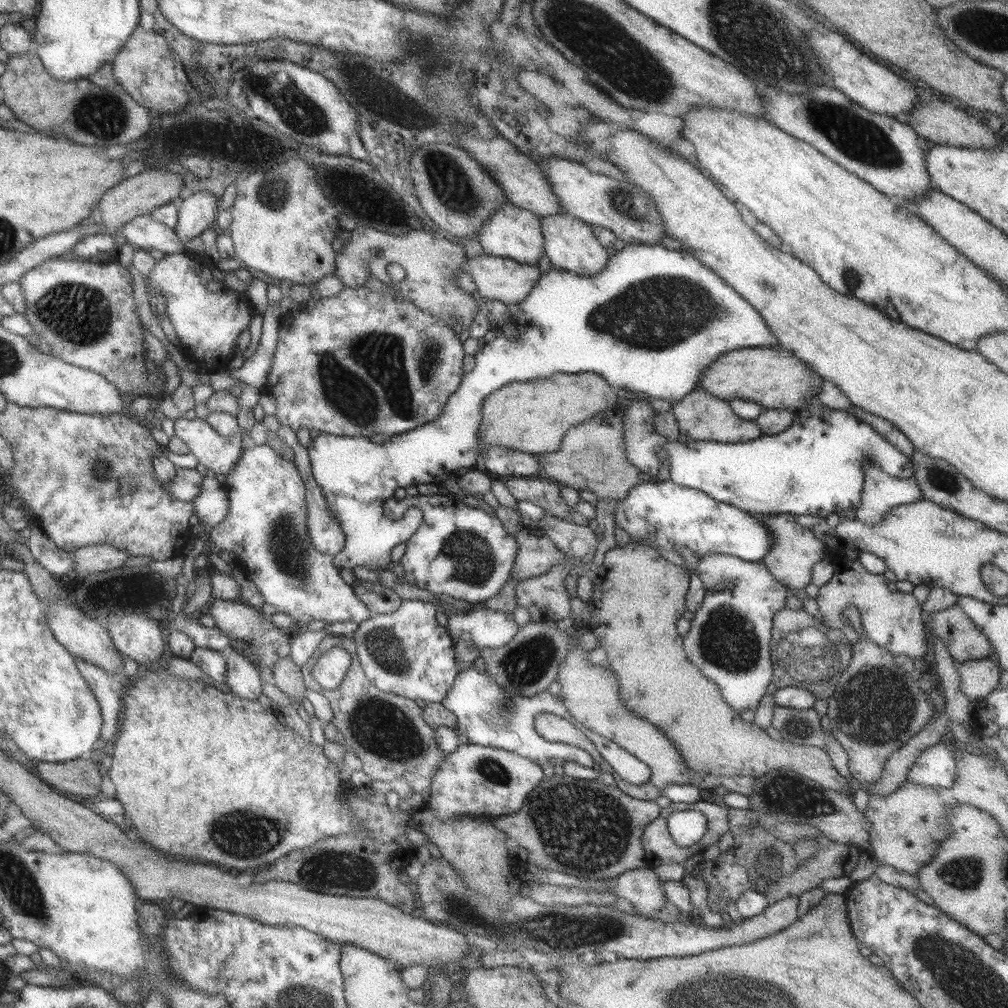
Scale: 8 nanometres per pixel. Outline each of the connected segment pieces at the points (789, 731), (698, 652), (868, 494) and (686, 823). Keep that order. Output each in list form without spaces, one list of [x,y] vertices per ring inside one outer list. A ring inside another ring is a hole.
[[[774,705],[771,725],[780,733],[783,741],[824,750],[829,755],[835,770],[849,780],[847,753],[833,736],[823,731],[819,719],[819,714],[813,707],[797,709]]]
[[[709,553],[696,560],[704,597],[691,618],[687,634],[682,636],[687,660],[702,676],[717,684],[733,711],[755,710],[772,679],[769,656],[772,618],[777,610],[786,607],[789,593],[762,562],[747,562],[721,553]],[[719,583],[727,583],[727,588],[715,591]]]
[[[866,461],[863,469],[861,501],[855,507],[854,517],[866,526],[876,526],[880,519],[897,505],[912,503],[923,498],[913,476],[893,478]]]
[[[696,808],[673,810],[667,817],[668,833],[677,846],[697,842],[707,832],[707,819]]]

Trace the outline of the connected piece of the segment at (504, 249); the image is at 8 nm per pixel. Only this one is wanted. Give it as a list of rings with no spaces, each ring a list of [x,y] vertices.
[[[505,203],[481,225],[475,239],[483,254],[515,260],[518,263],[537,264],[539,256],[545,253],[540,219],[533,212]]]

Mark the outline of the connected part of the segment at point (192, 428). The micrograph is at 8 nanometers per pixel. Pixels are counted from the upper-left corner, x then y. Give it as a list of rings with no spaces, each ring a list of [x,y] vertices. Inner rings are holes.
[[[182,416],[182,418],[173,422],[174,436],[181,438],[181,440],[187,445],[189,454],[196,459],[197,463],[203,465],[214,473],[225,475],[231,471],[245,448],[243,444],[241,444],[239,433],[233,434],[229,437],[221,437],[220,434],[215,432],[209,424],[206,424],[205,421],[197,418],[194,420],[187,420],[187,418]]]

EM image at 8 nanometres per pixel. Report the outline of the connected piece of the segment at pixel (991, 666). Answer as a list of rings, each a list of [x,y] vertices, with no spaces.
[[[983,657],[966,660],[958,666],[961,682],[959,690],[973,701],[982,701],[993,689],[997,688],[999,668],[995,662]]]

